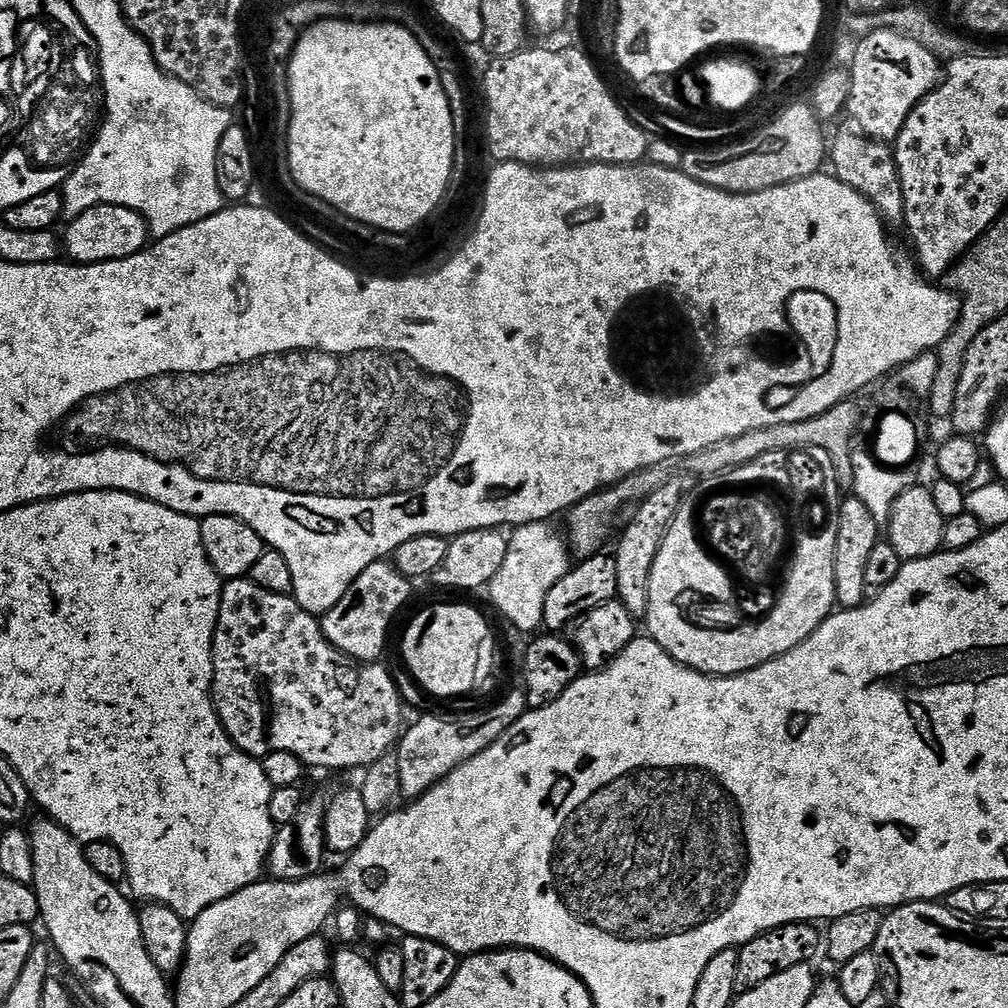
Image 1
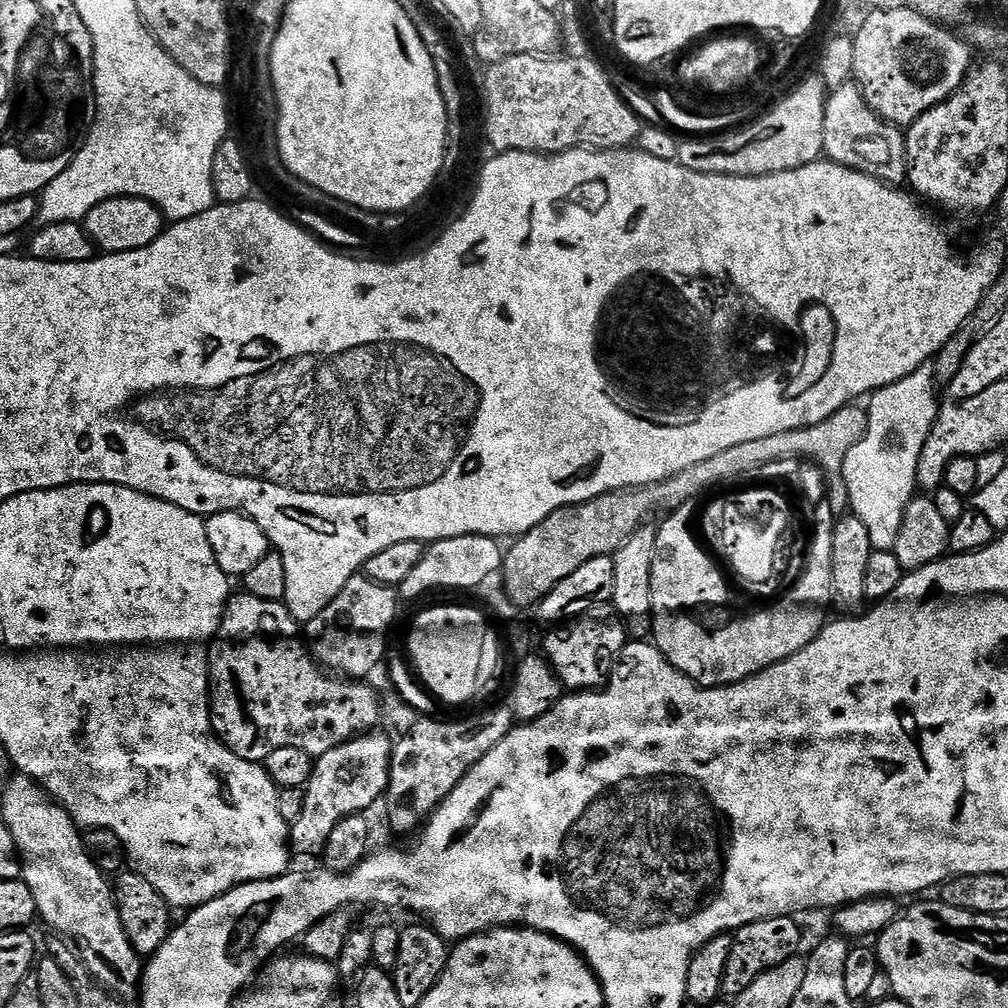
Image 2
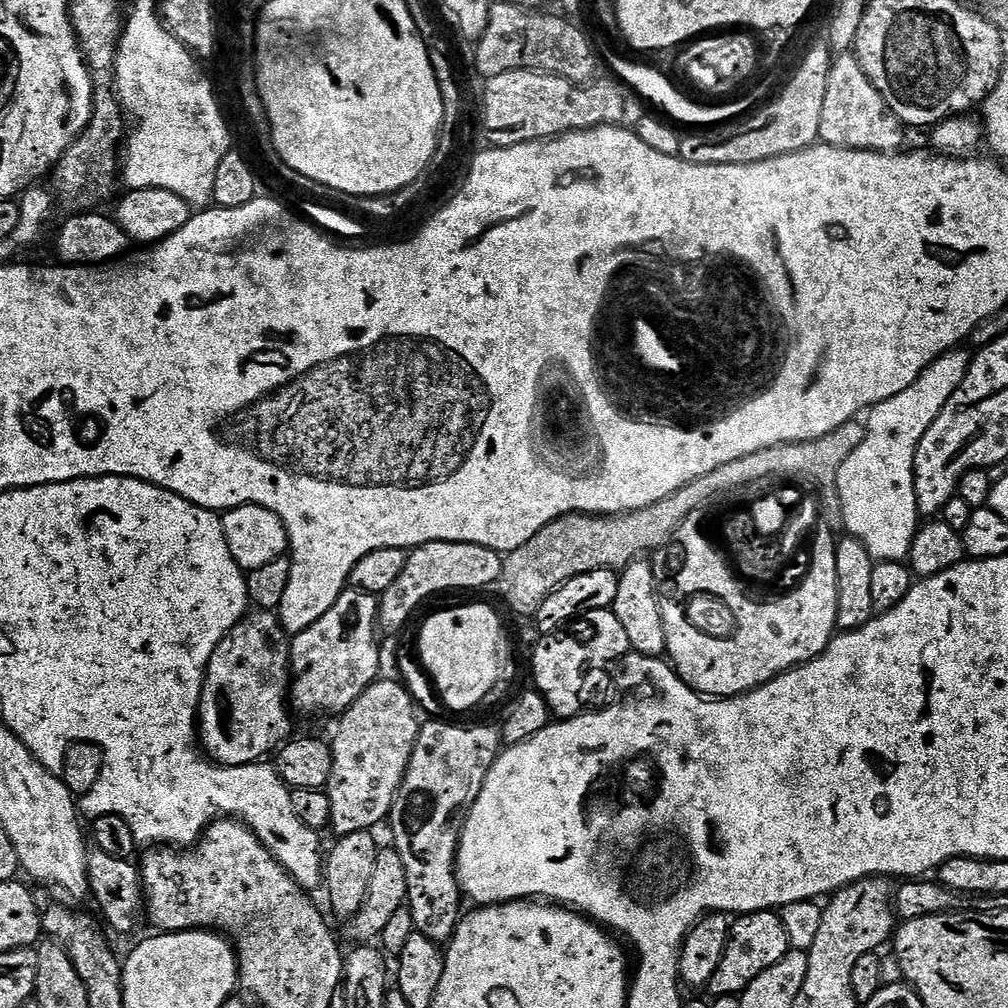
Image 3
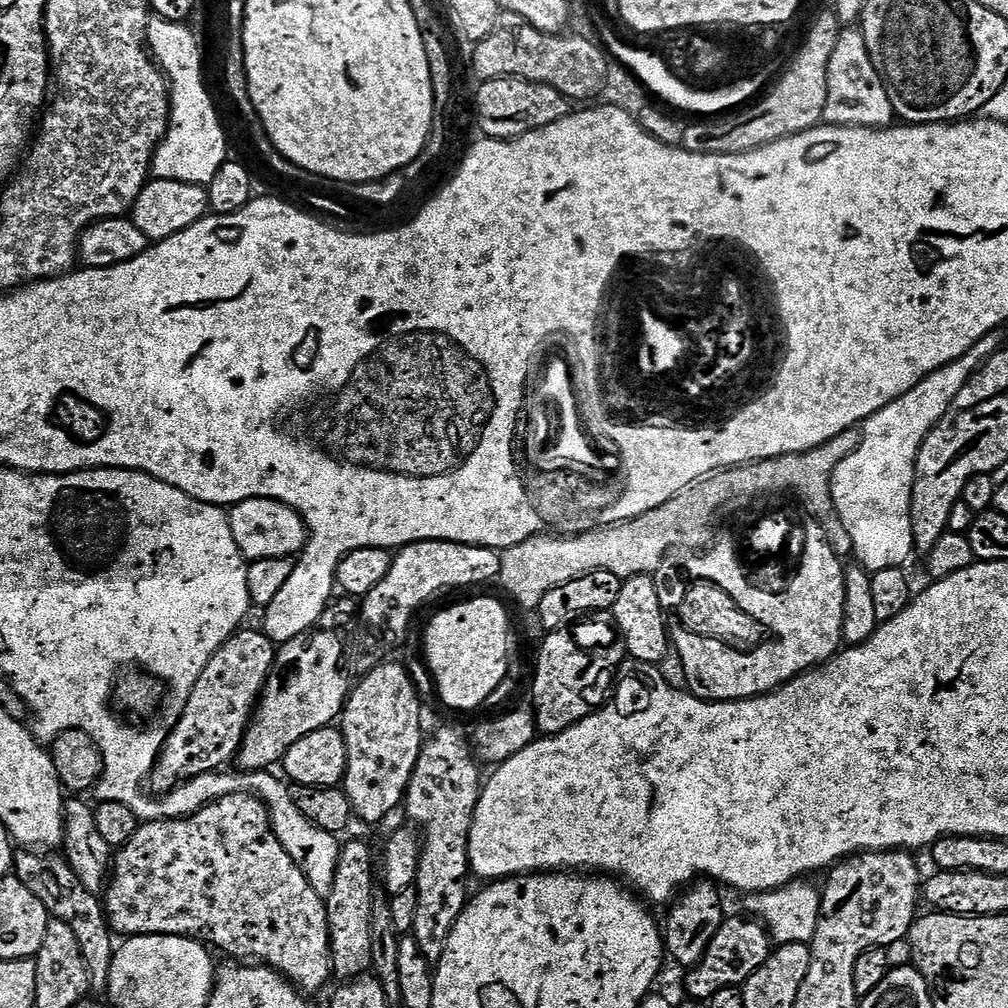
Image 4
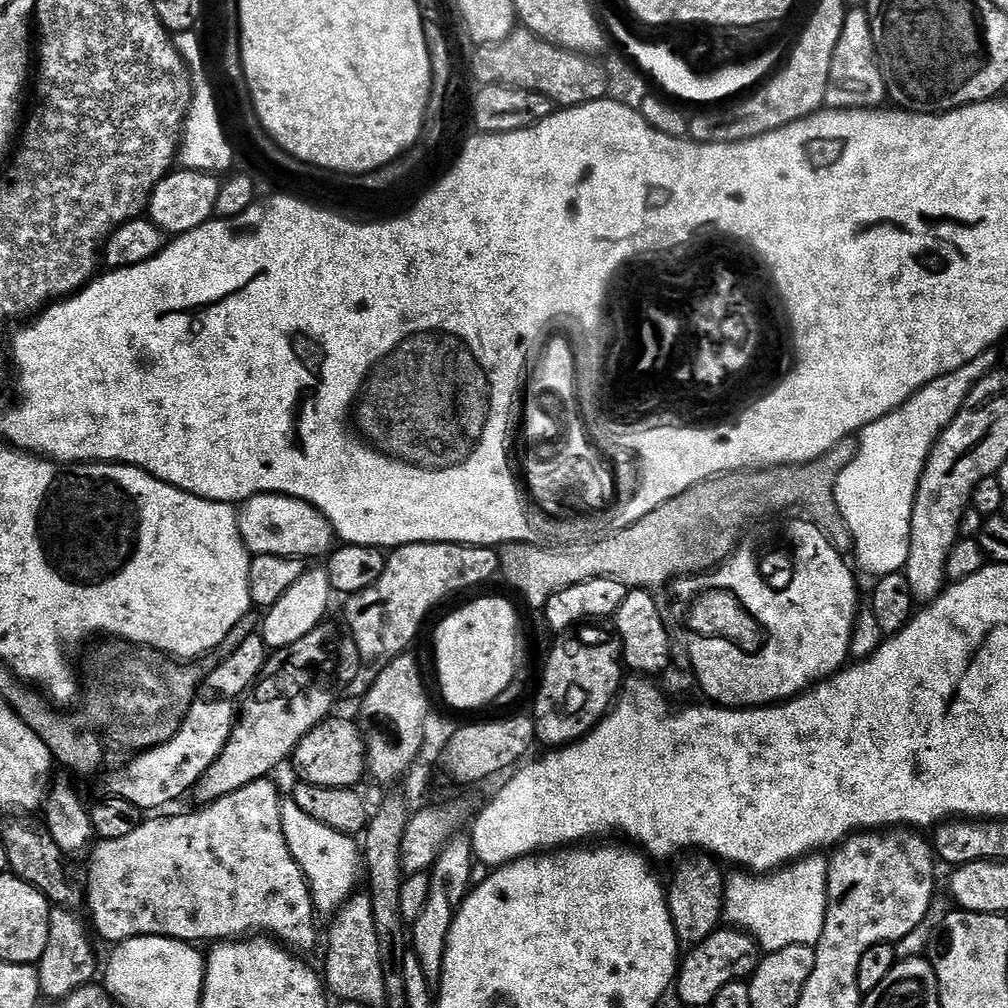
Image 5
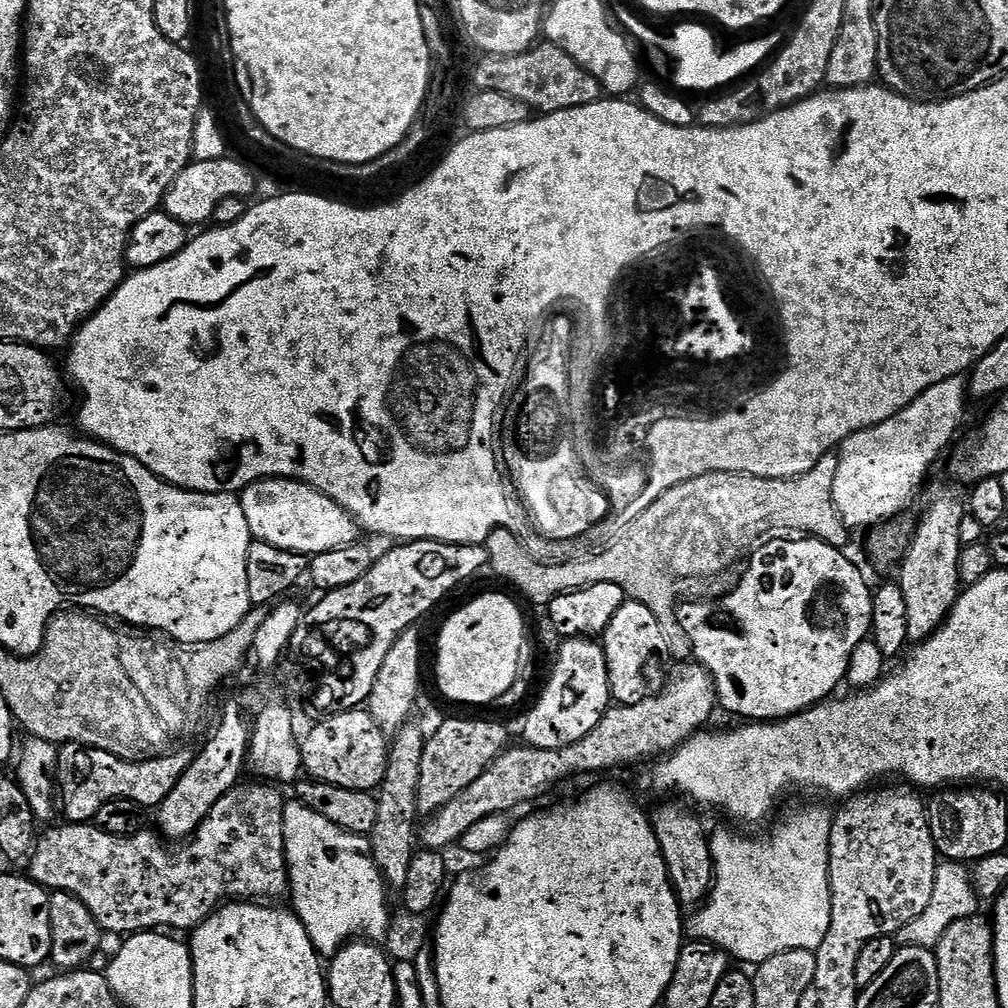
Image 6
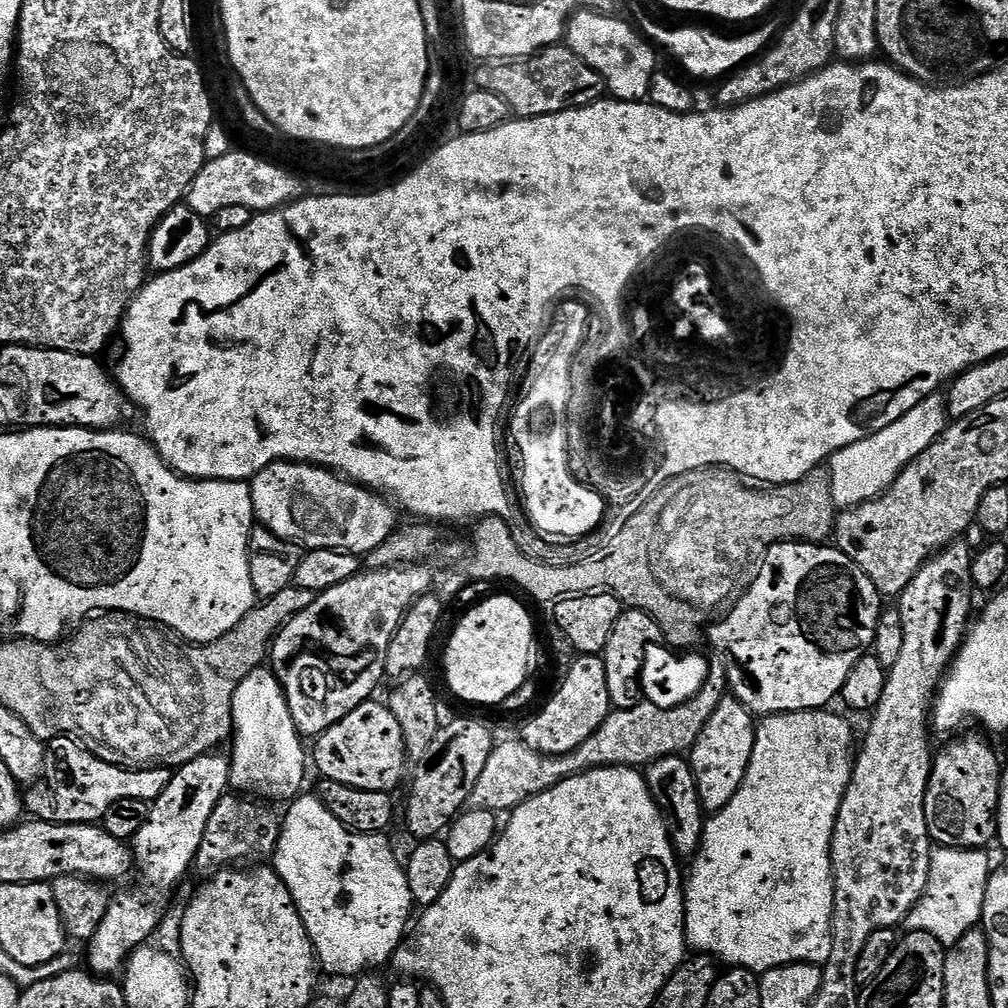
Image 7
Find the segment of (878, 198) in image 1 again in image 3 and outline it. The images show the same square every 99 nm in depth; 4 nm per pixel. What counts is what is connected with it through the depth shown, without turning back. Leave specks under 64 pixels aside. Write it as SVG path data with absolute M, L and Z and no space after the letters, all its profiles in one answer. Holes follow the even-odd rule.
M851 51L839 53L833 59L830 78L826 78L826 98L822 101L820 140L835 148L849 148L863 152L892 154L905 144L906 126L878 94L876 87L866 78L860 59Z

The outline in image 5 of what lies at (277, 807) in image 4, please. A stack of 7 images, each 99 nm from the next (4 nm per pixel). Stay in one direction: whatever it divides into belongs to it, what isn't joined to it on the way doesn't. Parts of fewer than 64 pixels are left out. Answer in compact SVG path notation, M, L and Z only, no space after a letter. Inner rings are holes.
M291 798L283 801L280 813L284 823L284 837L298 862L298 866L304 871L304 877L308 879L308 888L312 891L312 902L317 913L330 912L336 914L343 908L357 891L356 883L362 880L362 852L357 841L351 836L342 834L338 830L330 830L330 826L322 826L322 822L314 822L310 814L302 814L298 806Z

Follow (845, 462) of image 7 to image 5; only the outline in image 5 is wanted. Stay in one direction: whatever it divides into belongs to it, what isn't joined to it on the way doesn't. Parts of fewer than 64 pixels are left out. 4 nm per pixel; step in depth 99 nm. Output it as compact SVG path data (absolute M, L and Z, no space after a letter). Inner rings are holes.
M992 350L983 352L974 362L938 377L915 392L901 408L859 432L854 458L838 474L836 501L852 535L854 557L861 570L869 572L872 578L903 572L908 565L910 522L922 470L936 439L968 403L974 386L997 367L996 354Z

